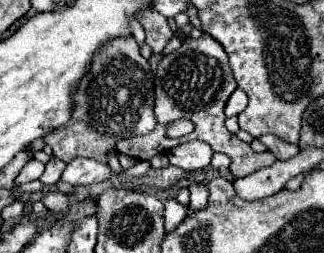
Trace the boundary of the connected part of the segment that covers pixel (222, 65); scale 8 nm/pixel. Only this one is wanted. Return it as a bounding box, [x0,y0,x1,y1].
[117,33,277,177]

